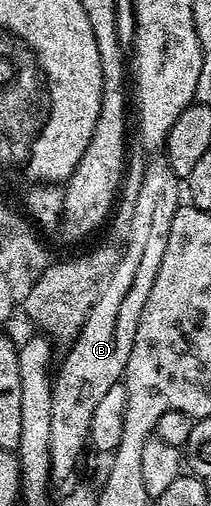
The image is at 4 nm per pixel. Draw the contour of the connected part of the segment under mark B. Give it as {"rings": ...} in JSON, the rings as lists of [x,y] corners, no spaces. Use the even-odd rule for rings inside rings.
{"rings":[[[149,161],[144,167],[142,189],[138,192],[138,200],[134,204],[134,220],[130,220],[128,242],[124,246],[122,260],[114,268],[106,288],[100,298],[90,308],[90,316],[86,316],[86,324],[80,334],[70,344],[68,355],[59,359],[52,380],[52,399],[50,400],[50,472],[53,483],[64,482],[76,470],[80,456],[89,445],[88,433],[90,420],[94,416],[94,408],[106,396],[109,388],[124,377],[126,360],[130,360],[130,348],[134,348],[134,332],[138,332],[138,320],[142,316],[142,308],[146,308],[146,296],[150,296],[150,288],[154,285],[154,276],[158,276],[158,264],[162,264],[162,252],[166,252],[166,236],[170,236],[170,220],[174,220],[174,212],[182,205],[182,182],[174,176],[167,161]]]}

